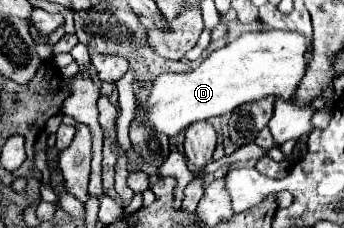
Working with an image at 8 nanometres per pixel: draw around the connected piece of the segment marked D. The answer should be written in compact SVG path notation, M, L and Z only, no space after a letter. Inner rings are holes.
M268 30L268 32L246 32L242 34L238 40L226 44L224 48L212 52L196 70L192 72L184 72L184 74L160 74L154 80L152 92L148 96L146 102L142 102L142 108L148 114L150 126L156 132L162 132L166 136L178 134L180 130L184 130L186 126L190 126L192 122L200 122L200 120L208 120L214 116L222 116L222 114L230 114L236 106L244 104L244 102L256 102L260 98L266 96L282 96L282 98L290 98L302 76L304 76L304 52L306 52L306 40L302 38L300 32L286 32L286 30Z

